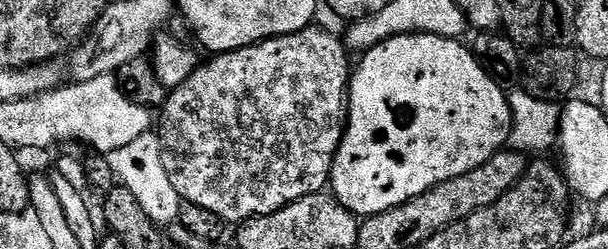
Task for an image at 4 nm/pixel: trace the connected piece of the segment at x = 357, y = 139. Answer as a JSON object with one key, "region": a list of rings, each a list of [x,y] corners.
{"region":[[[399,34],[360,57],[351,76],[347,124],[329,183],[330,193],[352,214],[370,216],[397,208],[445,180],[483,166],[508,145],[512,128],[508,95],[463,44],[432,34]]]}

